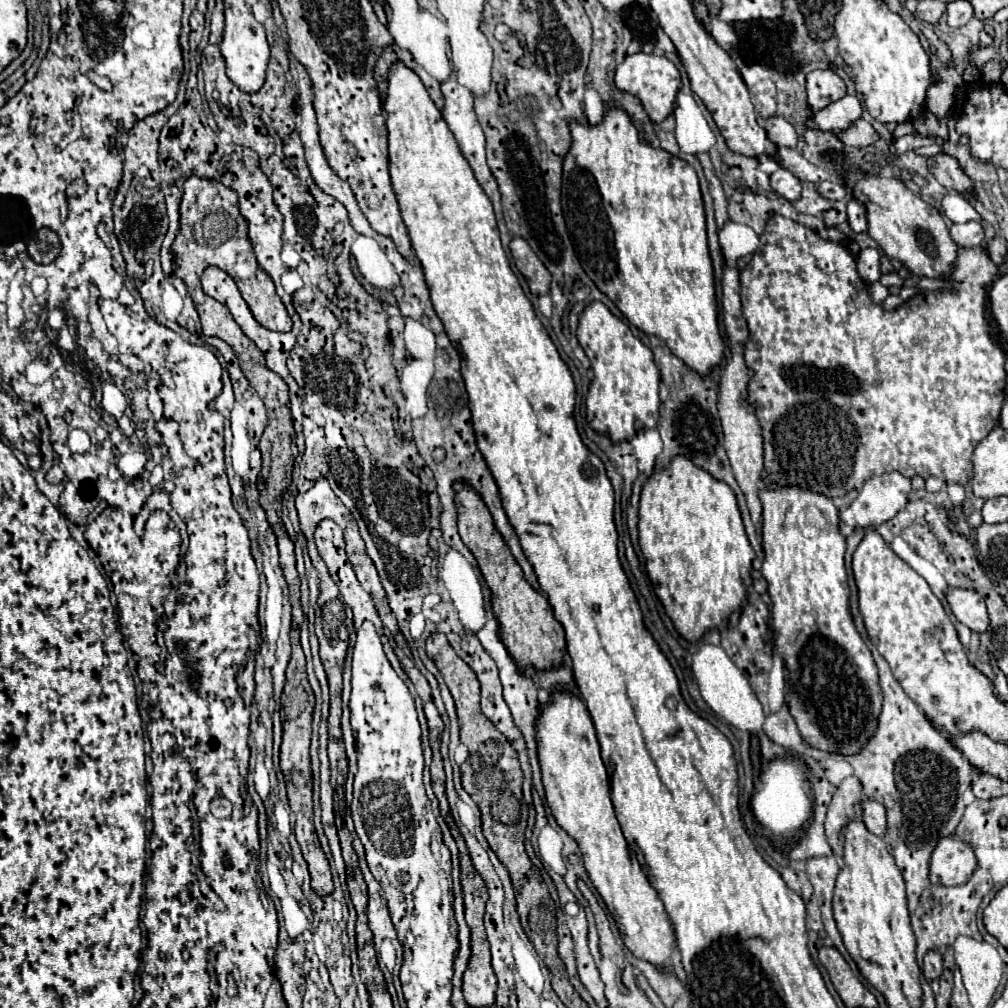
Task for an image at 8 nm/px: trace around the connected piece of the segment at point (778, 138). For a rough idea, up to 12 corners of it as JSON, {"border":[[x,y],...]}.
{"border":[[784,118],[760,120],[776,146],[796,146],[796,130]]}

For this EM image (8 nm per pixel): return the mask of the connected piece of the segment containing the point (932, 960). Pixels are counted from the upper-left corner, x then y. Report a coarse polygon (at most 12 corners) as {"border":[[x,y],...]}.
{"border":[[930,950],[924,956],[922,972],[926,980],[942,974],[942,954]]}

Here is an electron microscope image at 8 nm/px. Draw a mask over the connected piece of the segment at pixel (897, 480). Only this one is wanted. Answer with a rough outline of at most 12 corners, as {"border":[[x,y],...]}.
{"border":[[900,472],[870,478],[840,526],[880,526],[908,502]]}

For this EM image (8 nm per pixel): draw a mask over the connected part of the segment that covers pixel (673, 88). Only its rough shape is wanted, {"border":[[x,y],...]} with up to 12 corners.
{"border":[[638,52],[616,68],[652,122],[674,110],[680,72],[664,56]]}

